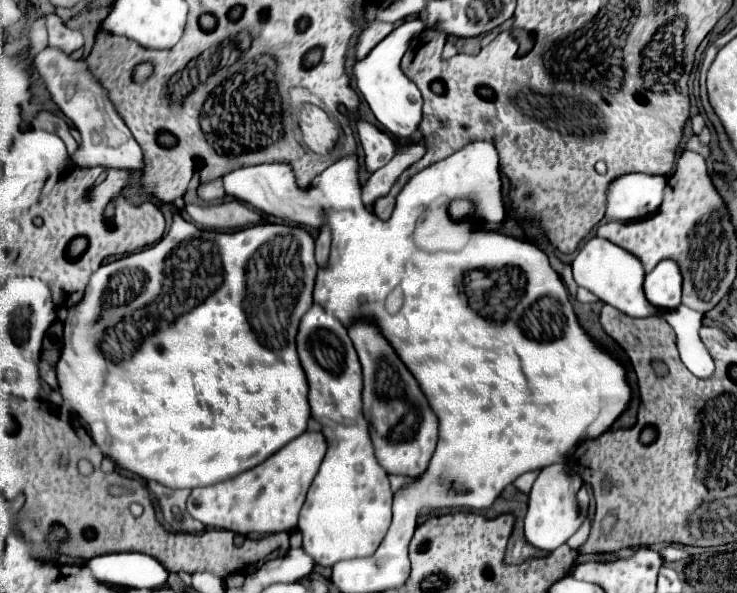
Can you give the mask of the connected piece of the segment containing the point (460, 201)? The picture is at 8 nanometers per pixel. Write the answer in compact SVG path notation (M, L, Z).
M455 198L455 200L451 200L451 204L449 204L447 210L449 210L449 216L451 216L455 222L465 220L465 218L469 218L469 216L475 214L475 206L473 206L473 202L467 200L467 198Z

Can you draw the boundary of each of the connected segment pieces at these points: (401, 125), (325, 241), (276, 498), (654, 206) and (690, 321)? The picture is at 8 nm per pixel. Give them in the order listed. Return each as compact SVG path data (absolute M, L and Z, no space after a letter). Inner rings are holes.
M409 20L397 26L385 40L381 40L369 54L367 58L359 60L355 64L355 76L357 76L357 88L367 100L369 108L373 110L375 118L381 120L381 126L387 128L389 134L397 138L409 138L419 122L421 122L421 106L423 98L417 86L401 72L401 58L409 48L409 42L415 38L415 34L423 32L423 22L421 20Z
M321 228L317 240L315 240L315 260L319 268L327 266L327 256L329 256L329 242L331 242L331 234L327 232L327 228Z
M305 432L257 468L211 486L193 488L187 500L187 512L205 526L225 528L237 534L291 532L297 528L299 510L319 470L325 450L327 440L321 432Z
M625 174L613 180L607 188L607 214L609 220L639 220L659 210L663 202L665 176L651 174Z
M681 304L675 310L667 310L663 316L671 324L671 328L676 334L681 362L697 378L709 378L715 370L715 364L713 364L713 358L707 352L705 344L699 338L699 328L701 328L703 314L687 308L685 304Z

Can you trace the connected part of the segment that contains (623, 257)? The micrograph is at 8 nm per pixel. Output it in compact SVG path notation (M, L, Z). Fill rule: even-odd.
M595 236L583 244L579 254L573 260L573 278L579 286L591 290L599 300L611 304L625 312L640 313L640 317L647 317L657 313L656 308L649 303L643 294L643 278L645 270L637 256L621 250L621 247L612 242ZM621 292L621 294L619 294Z

